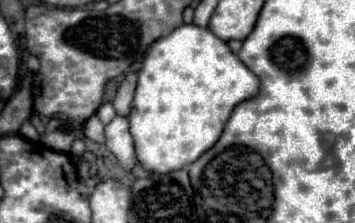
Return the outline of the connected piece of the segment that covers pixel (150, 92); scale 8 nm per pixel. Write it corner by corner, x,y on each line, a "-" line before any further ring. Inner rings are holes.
183,24
153,42
139,72
129,126
137,160
147,172
181,170
221,136
231,110
259,92
259,78
211,30

